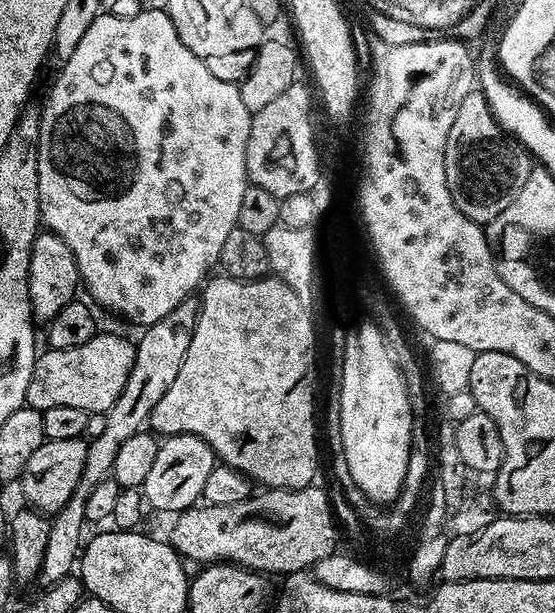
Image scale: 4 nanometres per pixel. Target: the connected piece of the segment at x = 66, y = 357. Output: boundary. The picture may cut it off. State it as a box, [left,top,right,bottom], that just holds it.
[25,332,136,415]

